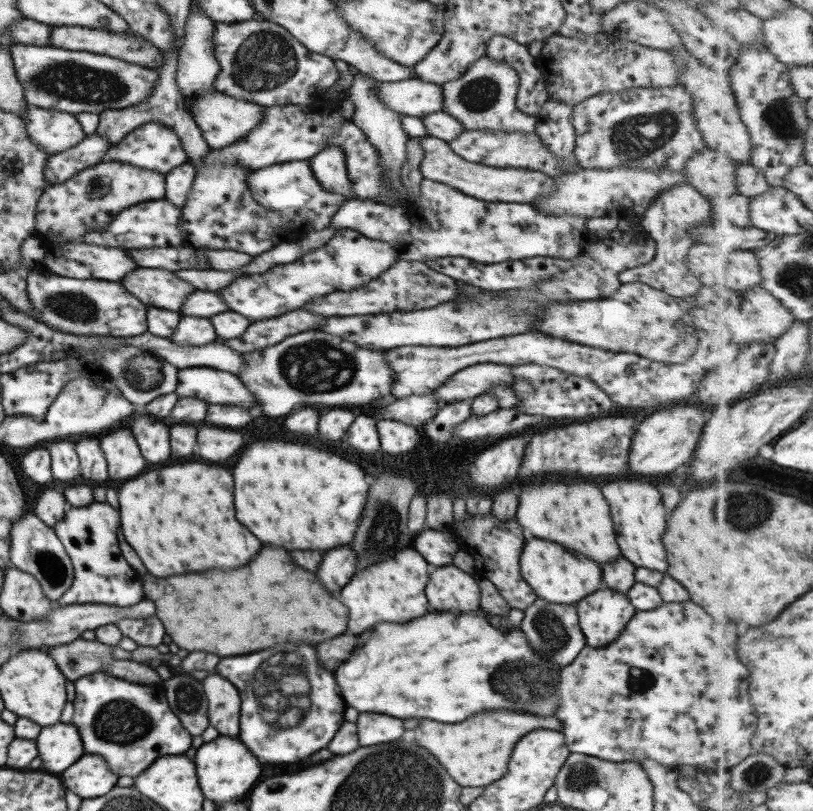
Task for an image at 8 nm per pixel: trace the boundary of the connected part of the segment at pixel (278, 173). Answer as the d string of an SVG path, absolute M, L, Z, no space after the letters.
M307 160L282 162L255 170L247 179L251 199L258 202L266 210L280 212L286 220L290 220L295 227L305 230L321 230L328 226L333 213L348 199L342 194L327 192L321 189L317 179L313 177Z

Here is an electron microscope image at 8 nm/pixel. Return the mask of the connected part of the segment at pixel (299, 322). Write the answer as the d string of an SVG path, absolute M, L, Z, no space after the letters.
M293 310L269 320L259 320L251 322L245 328L245 334L241 334L235 340L219 340L225 346L229 346L235 352L251 352L257 348L265 348L271 344L281 342L285 336L293 336L297 332L305 332L321 324L323 318L315 316L305 310Z

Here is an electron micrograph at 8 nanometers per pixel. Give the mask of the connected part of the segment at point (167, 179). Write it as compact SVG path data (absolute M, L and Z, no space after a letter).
M189 161L169 170L164 175L164 200L181 209L187 201L195 174L196 169Z

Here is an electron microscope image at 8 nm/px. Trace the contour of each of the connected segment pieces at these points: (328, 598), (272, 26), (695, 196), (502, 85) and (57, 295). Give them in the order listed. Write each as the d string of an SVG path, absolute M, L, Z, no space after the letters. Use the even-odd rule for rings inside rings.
M269 544L241 568L225 572L213 570L201 574L177 574L169 578L153 578L145 574L141 584L144 598L149 598L157 608L155 614L163 622L165 634L169 634L171 640L187 652L205 650L217 656L239 656L279 642L317 644L347 630L347 608L319 584L315 574L295 566L287 550Z
M251 19L248 21L241 21L236 23L224 23L224 22L214 22L212 37L210 38L212 42L212 49L215 60L218 64L218 73L215 75L215 80L213 81L214 89L217 92L232 96L233 98L239 98L245 102L252 102L253 104L258 104L259 106L273 106L273 105L307 105L309 102L313 102L315 98L315 89L317 92L324 90L328 93L329 88L336 85L336 80L338 79L338 72L333 65L333 59L326 57L322 54L317 54L307 50L298 40L295 40L289 32L287 32L282 26L275 24L274 22Z
M688 183L675 184L659 193L646 208L640 220L643 232L655 242L654 257L647 264L623 270L618 274L620 284L642 282L669 296L685 300L692 299L696 293L695 288L698 288L706 279L692 270L692 265L689 263L690 255L697 250L695 240L692 240L688 230L703 223L713 222L710 208L707 198ZM673 284L677 284L679 288L675 288Z
M483 55L469 65L459 78L440 85L441 111L453 116L465 131L534 132L535 115L521 112L515 104L518 82L517 73L508 64Z
M33 270L26 276L27 298L37 312L37 320L67 334L97 334L97 336L137 336L145 332L145 306L137 302L123 286L103 280L61 278L49 270Z

